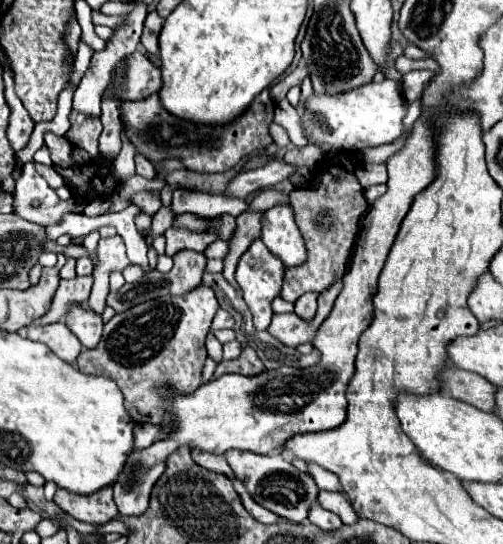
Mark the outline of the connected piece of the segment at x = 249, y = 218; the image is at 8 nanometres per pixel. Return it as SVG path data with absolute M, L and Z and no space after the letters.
M245 211L236 218L236 229L229 239L229 253L223 259L223 277L229 285L233 285L239 291L239 285L235 281L235 267L239 257L249 248L249 245L261 235L261 213Z

